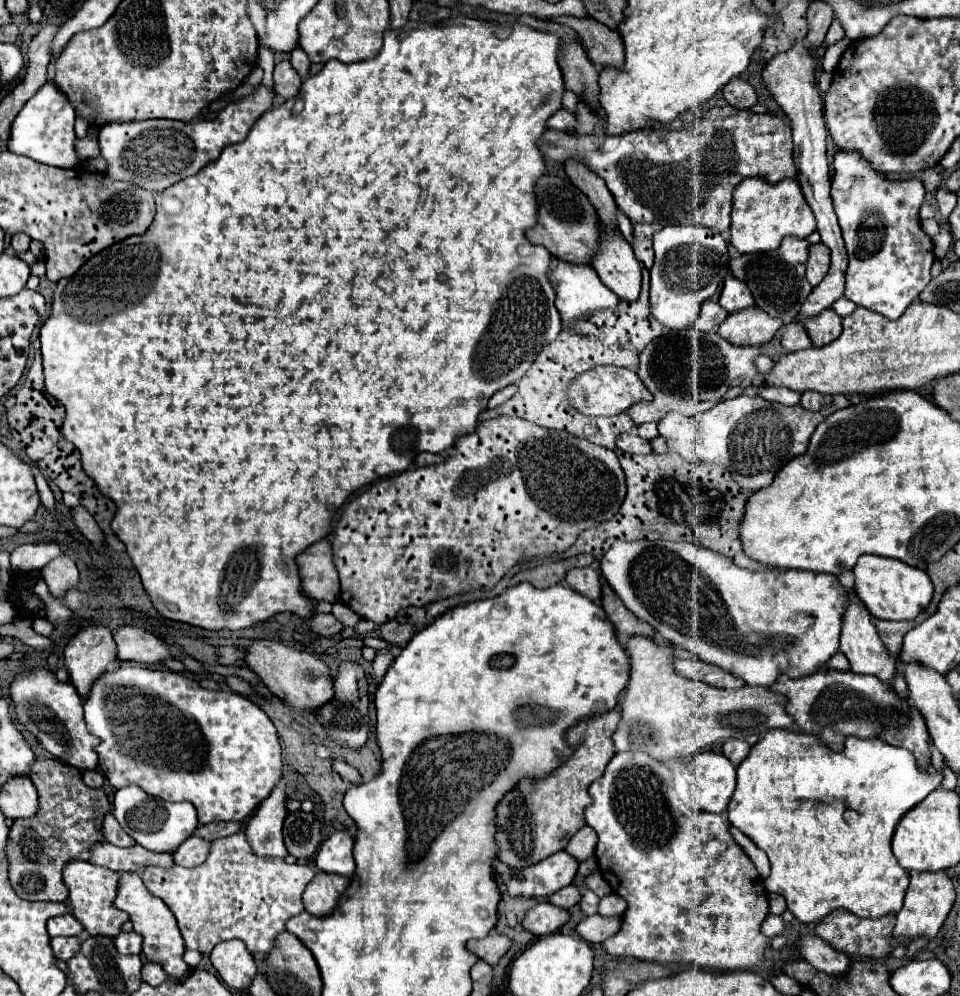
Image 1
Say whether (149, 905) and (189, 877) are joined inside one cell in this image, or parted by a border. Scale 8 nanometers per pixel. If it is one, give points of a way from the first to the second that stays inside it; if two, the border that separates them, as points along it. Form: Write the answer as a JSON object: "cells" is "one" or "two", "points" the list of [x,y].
{"cells":"two","points":[[141,874],[147,890],[153,896],[161,898],[171,909],[171,912],[173,912],[186,949]]}

